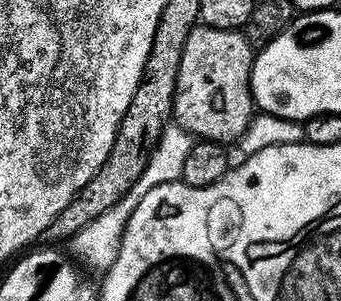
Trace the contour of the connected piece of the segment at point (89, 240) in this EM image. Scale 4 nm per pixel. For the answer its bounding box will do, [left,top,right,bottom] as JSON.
[70,123,194,273]

